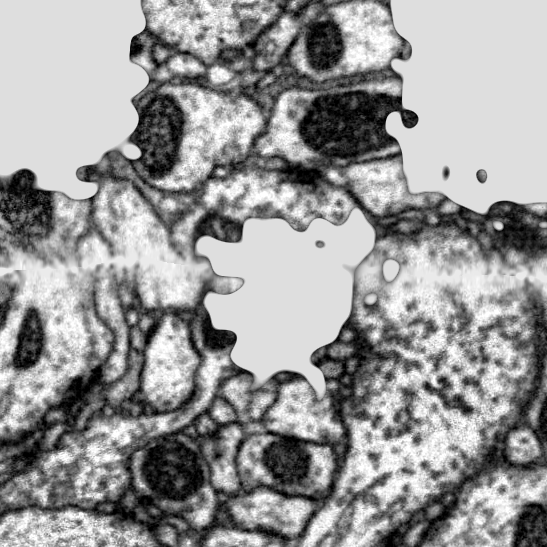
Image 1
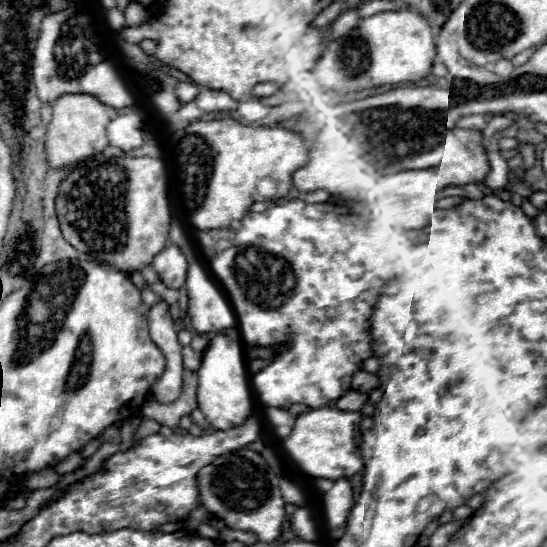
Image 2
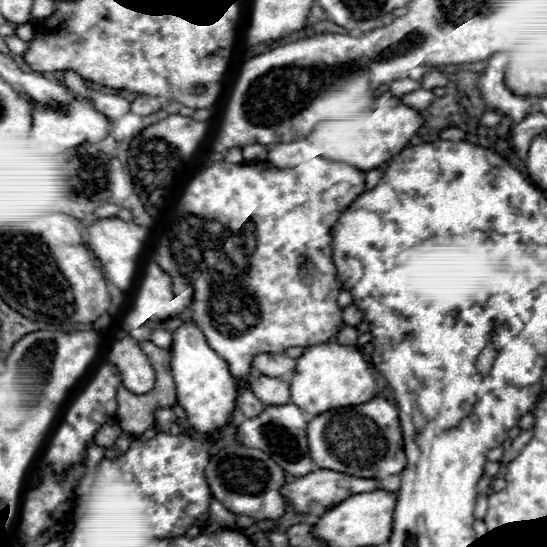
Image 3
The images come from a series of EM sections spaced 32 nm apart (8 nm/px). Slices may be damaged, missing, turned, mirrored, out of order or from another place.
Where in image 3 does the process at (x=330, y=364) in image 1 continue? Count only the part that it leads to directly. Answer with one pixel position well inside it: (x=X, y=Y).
(x=348, y=335)

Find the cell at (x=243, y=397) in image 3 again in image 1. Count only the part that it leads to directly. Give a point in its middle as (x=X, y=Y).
(x=206, y=426)

